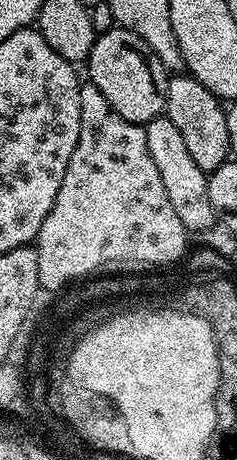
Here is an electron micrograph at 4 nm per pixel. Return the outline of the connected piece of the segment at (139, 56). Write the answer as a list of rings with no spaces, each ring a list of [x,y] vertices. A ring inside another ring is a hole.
[[[111,28],[97,33],[96,42],[92,45],[86,59],[91,85],[106,96],[110,108],[122,116],[122,120],[130,120],[147,124],[150,120],[161,117],[165,113],[164,105],[168,99],[169,71],[164,69],[162,60],[154,56],[154,52],[142,39],[134,36],[134,32]]]

